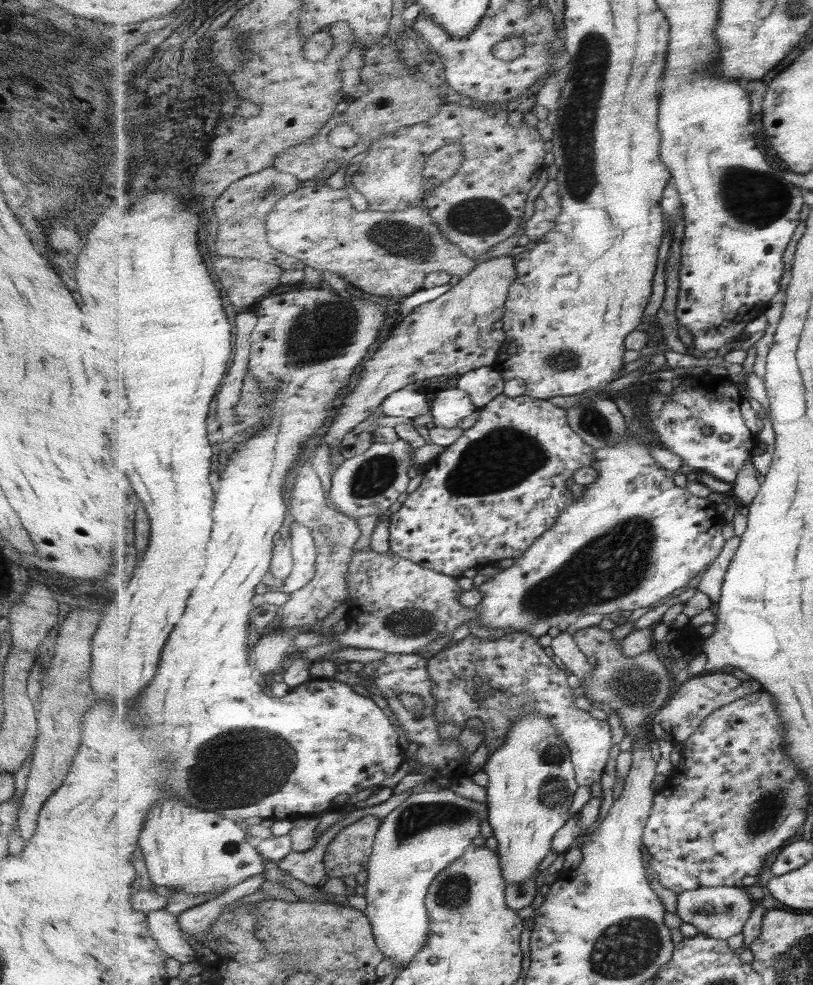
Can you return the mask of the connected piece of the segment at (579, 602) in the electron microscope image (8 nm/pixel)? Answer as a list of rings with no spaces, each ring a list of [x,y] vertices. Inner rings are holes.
[[[626,432],[624,439],[615,446],[595,449],[594,459],[591,461],[591,467],[598,470],[599,476],[595,482],[586,485],[586,491],[575,499],[555,521],[554,527],[551,527],[544,535],[537,539],[523,556],[514,559],[511,567],[499,572],[493,576],[492,580],[484,582],[480,585],[479,590],[485,595],[485,598],[480,602],[479,618],[477,623],[481,627],[487,629],[505,629],[505,631],[523,631],[531,625],[537,625],[539,621],[547,621],[551,627],[557,627],[561,623],[574,623],[577,618],[586,615],[587,613],[598,613],[600,615],[611,614],[619,609],[622,612],[629,613],[637,608],[647,608],[663,598],[667,598],[669,594],[673,594],[675,590],[685,587],[695,576],[699,576],[717,561],[719,555],[725,548],[727,538],[723,536],[723,524],[725,524],[725,516],[719,509],[719,504],[709,502],[707,498],[700,498],[691,494],[686,487],[682,487],[676,483],[674,476],[676,473],[672,470],[667,470],[651,456],[649,446],[639,442],[631,432]]]

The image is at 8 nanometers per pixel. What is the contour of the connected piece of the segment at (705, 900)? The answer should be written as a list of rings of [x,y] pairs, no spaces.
[[[707,887],[680,892],[676,914],[682,922],[692,924],[699,932],[727,940],[743,932],[755,905],[756,900],[747,893],[744,887]]]

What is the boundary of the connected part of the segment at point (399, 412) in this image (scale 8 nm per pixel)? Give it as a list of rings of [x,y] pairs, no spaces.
[[[410,387],[398,390],[387,397],[380,406],[380,412],[387,416],[415,418],[431,412],[432,393],[424,387]]]

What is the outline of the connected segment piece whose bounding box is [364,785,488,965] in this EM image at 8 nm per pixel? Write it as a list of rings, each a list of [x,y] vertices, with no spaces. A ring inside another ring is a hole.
[[[445,785],[439,791],[435,792],[421,792],[417,794],[411,794],[405,799],[396,809],[391,811],[385,818],[383,818],[382,826],[378,830],[378,834],[375,836],[374,854],[370,858],[370,867],[366,870],[368,873],[364,898],[367,900],[367,907],[364,910],[365,914],[370,918],[377,939],[377,944],[382,948],[387,958],[393,959],[394,964],[401,964],[401,962],[408,962],[407,965],[413,962],[415,955],[426,946],[427,938],[430,934],[430,912],[426,905],[426,896],[430,890],[430,886],[434,883],[434,880],[438,877],[441,871],[449,867],[454,861],[465,854],[466,850],[473,845],[473,839],[479,838],[481,834],[481,820],[488,818],[488,806],[486,802],[476,802],[473,800],[465,799],[462,796],[458,796]]]

